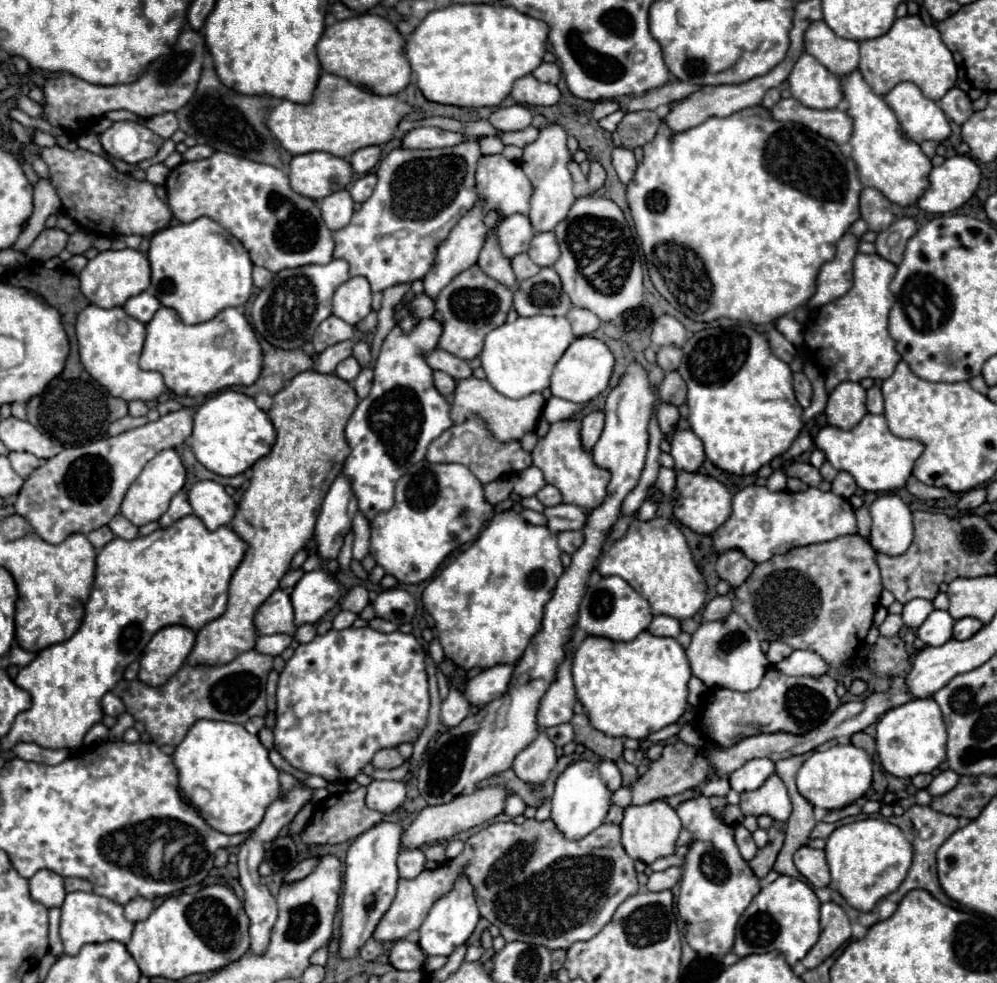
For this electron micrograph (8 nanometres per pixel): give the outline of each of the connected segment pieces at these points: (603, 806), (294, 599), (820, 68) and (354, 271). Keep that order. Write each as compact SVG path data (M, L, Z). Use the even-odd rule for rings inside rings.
M579 760L569 764L555 782L555 794L551 798L551 820L567 840L581 840L605 822L609 806L611 792L605 788L597 764L589 760Z
M313 570L303 574L295 584L291 594L291 604L295 610L295 626L317 624L327 610L331 610L341 600L339 584L325 570Z
M809 54L795 62L789 74L789 90L795 100L809 108L837 108L843 100L841 80Z
M461 142L449 148L437 150L403 150L395 148L389 152L377 166L377 186L371 198L353 214L353 220L333 234L335 238L335 252L333 258L343 258L349 262L351 276L365 276L371 284L373 292L383 292L393 284L423 280L429 268L433 266L433 258L437 252L437 244L445 240L449 230L457 224L465 212L475 204L477 190L475 190L475 168L477 160L481 158L481 150L477 142Z

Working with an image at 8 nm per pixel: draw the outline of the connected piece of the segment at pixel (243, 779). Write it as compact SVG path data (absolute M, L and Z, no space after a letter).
M199 720L175 748L173 762L179 770L179 790L197 808L199 816L223 834L255 830L267 806L281 794L279 770L271 764L267 748L241 724Z

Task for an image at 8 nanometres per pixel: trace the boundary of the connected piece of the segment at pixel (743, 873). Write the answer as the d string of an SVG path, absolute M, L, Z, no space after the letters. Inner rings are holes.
M697 796L681 802L675 808L683 828L693 834L689 852L679 866L681 894L677 900L677 908L679 916L685 922L685 940L701 956L713 956L715 950L717 956L725 956L727 952L731 952L737 920L761 890L757 876L753 876L753 872L749 872L749 864L741 860L739 848L733 838L735 828L723 824L715 814L715 810L723 808L725 804L725 796Z

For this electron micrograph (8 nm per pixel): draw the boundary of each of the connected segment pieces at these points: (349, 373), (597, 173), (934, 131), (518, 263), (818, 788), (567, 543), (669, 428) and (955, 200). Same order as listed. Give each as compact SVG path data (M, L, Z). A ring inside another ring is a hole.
M353 356L345 358L345 360L343 360L343 362L337 366L337 370L335 370L335 374L337 374L339 378L347 380L347 382L355 380L359 372L361 372L361 364L359 364L359 362L357 362Z
M591 164L591 170L589 170L589 176L587 176L587 188L589 188L589 194L593 194L595 190L599 190L605 182L605 170L601 164Z
M913 82L897 84L889 94L885 94L885 102L897 114L899 124L909 140L921 144L925 140L941 142L949 138L951 126L939 104L923 96L919 86Z
M517 254L517 256L511 260L511 266L513 266L513 272L515 272L515 276L517 276L519 282L535 276L535 274L541 270L527 254Z
M837 744L825 752L813 752L797 774L799 792L817 808L835 810L859 800L869 788L873 778L873 764L865 750L853 744Z
M573 530L573 532L559 532L559 548L567 554L575 554L581 546L583 546L583 532L581 530Z
M661 404L659 410L657 410L657 422L659 422L659 428L661 432L667 436L675 430L677 426L677 420L679 420L679 410L671 404Z
M971 156L947 158L929 174L929 188L917 206L929 214L947 214L961 208L979 188L981 168Z

